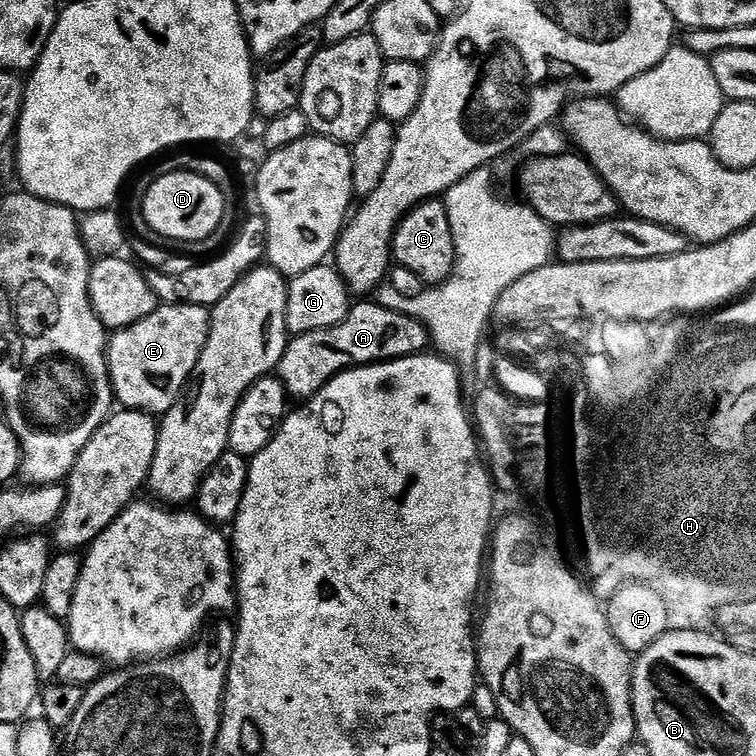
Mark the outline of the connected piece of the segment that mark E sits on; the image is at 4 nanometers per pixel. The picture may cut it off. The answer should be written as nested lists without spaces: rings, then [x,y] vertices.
[[[164,304],[129,328],[113,331],[106,355],[115,399],[120,399],[125,409],[149,414],[169,412],[184,395],[211,325],[212,318],[205,305]]]

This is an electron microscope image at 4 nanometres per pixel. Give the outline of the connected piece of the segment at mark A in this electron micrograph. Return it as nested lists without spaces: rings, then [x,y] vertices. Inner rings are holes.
[[[356,302],[349,307],[348,316],[338,326],[330,326],[326,330],[314,330],[301,336],[292,336],[288,349],[282,354],[278,369],[279,380],[284,384],[284,391],[293,401],[307,402],[317,396],[338,374],[350,368],[363,368],[366,364],[382,364],[386,360],[397,360],[407,356],[418,356],[427,353],[430,348],[428,328],[421,320],[410,318],[398,310],[390,310],[375,302]]]

